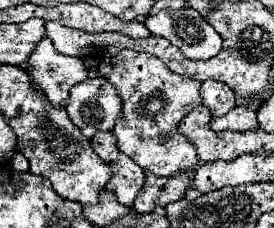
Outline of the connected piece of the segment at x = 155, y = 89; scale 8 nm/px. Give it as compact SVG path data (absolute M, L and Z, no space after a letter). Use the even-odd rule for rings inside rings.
M121 50L117 56L101 60L97 76L111 82L123 100L121 118L111 130L123 154L157 176L181 174L199 164L195 146L179 132L181 118L201 104L199 80L175 74L159 58L135 50Z

